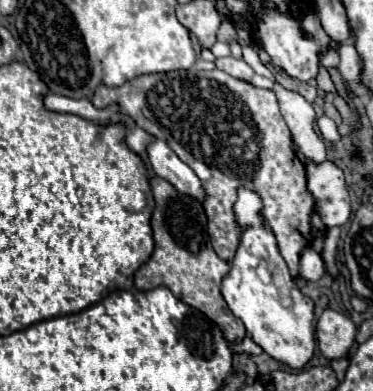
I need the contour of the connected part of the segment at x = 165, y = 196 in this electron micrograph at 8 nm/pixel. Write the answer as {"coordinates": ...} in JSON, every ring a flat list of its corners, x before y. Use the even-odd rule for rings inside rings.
{"coordinates":[[153,176,149,184,155,198,155,208,151,214,155,250,151,258,137,270,135,286,139,290,149,290,149,286,167,286,173,294,177,294,177,298,217,322,221,330,225,330,225,338,229,342,239,342,245,336,245,326,231,314,221,296,221,280,223,274,229,272,229,264,215,254,213,246,209,246,207,216,203,212,203,204,193,196,177,192,163,178]]}

